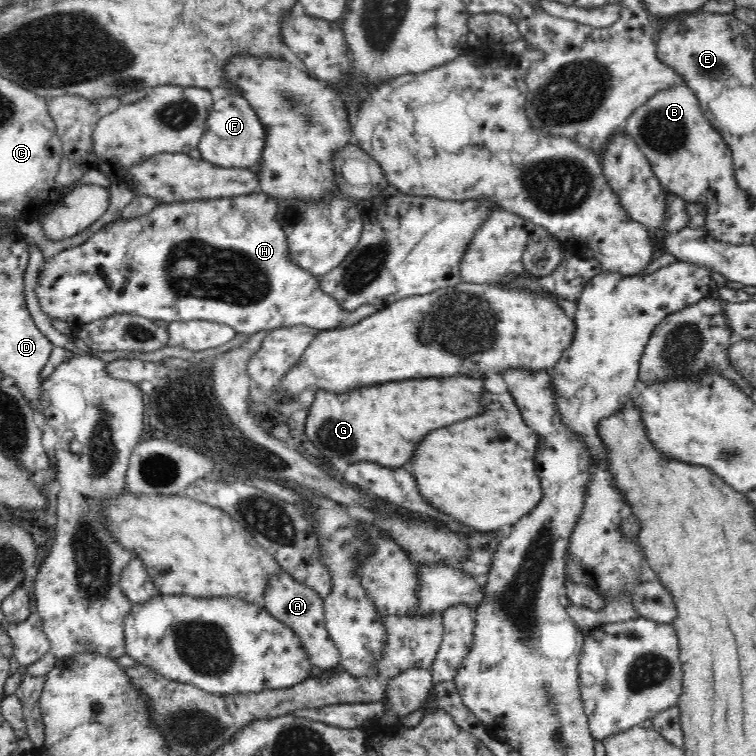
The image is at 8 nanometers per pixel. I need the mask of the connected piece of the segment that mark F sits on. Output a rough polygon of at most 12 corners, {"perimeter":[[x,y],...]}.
{"perimeter":[[245,98],[214,102],[202,159],[255,169],[266,131]]}

